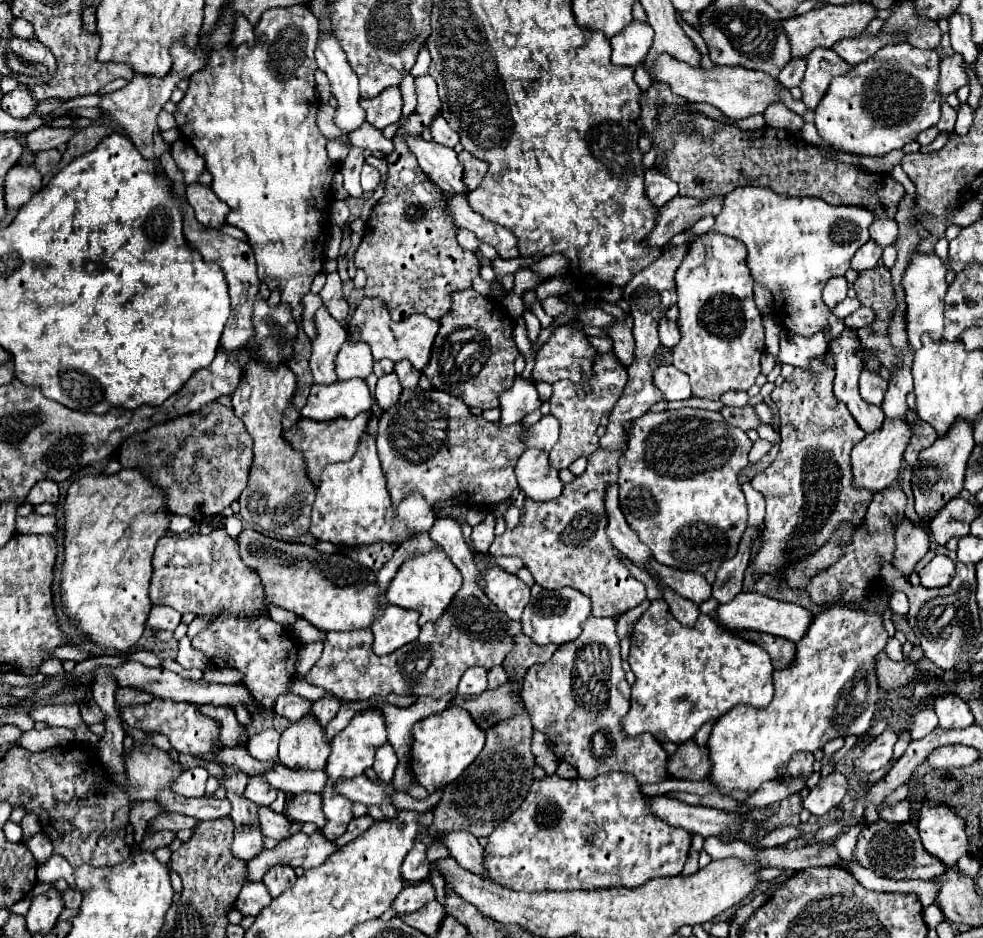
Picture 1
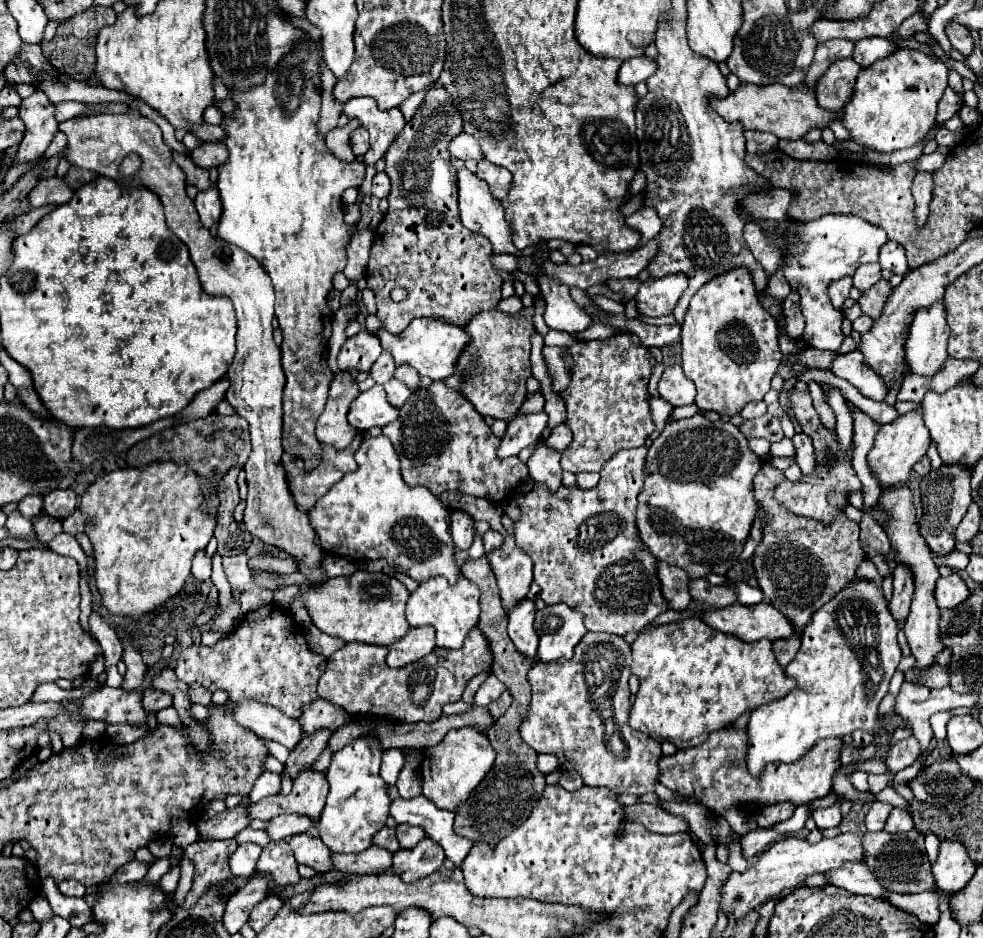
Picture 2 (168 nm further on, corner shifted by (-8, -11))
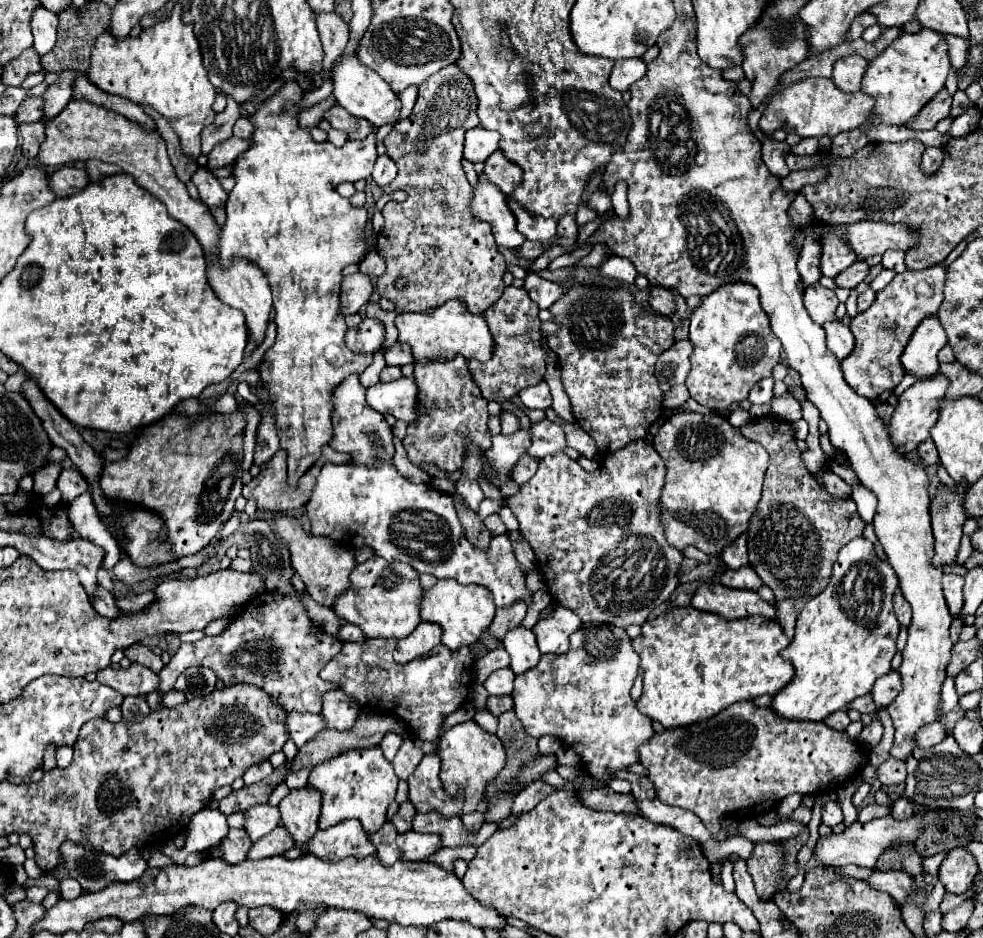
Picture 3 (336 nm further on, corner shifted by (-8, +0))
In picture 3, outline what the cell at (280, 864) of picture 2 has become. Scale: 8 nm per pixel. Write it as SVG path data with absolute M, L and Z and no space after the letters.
M276 826L270 834L262 836L260 840L256 840L248 852L248 858L252 860L260 860L260 858L268 858L268 856L276 856L276 854L284 854L286 850L294 848L294 838L292 834L284 828L284 826Z

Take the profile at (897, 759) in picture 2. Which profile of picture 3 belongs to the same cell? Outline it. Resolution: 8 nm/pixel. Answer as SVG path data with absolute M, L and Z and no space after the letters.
M942 722L924 724L916 734L916 748L930 748L930 746L938 744L940 740L944 740L944 736L946 736L946 730L944 730Z

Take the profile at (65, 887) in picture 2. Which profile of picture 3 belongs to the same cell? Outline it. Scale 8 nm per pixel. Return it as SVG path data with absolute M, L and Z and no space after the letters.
M64 878L62 884L60 884L60 892L62 892L62 898L64 900L72 900L72 898L78 898L80 896L82 886L74 878Z

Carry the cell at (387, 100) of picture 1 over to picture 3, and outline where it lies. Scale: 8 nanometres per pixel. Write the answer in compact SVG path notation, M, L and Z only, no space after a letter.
M356 56L340 58L338 66L334 70L334 96L342 108L348 108L352 116L366 118L374 126L384 124L396 124L400 118L400 98L388 88L388 84L370 68L364 68L358 64Z

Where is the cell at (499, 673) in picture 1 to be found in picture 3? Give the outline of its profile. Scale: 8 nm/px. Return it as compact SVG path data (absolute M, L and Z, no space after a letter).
M488 696L488 710L494 716L500 716L510 708L512 708L512 696Z

